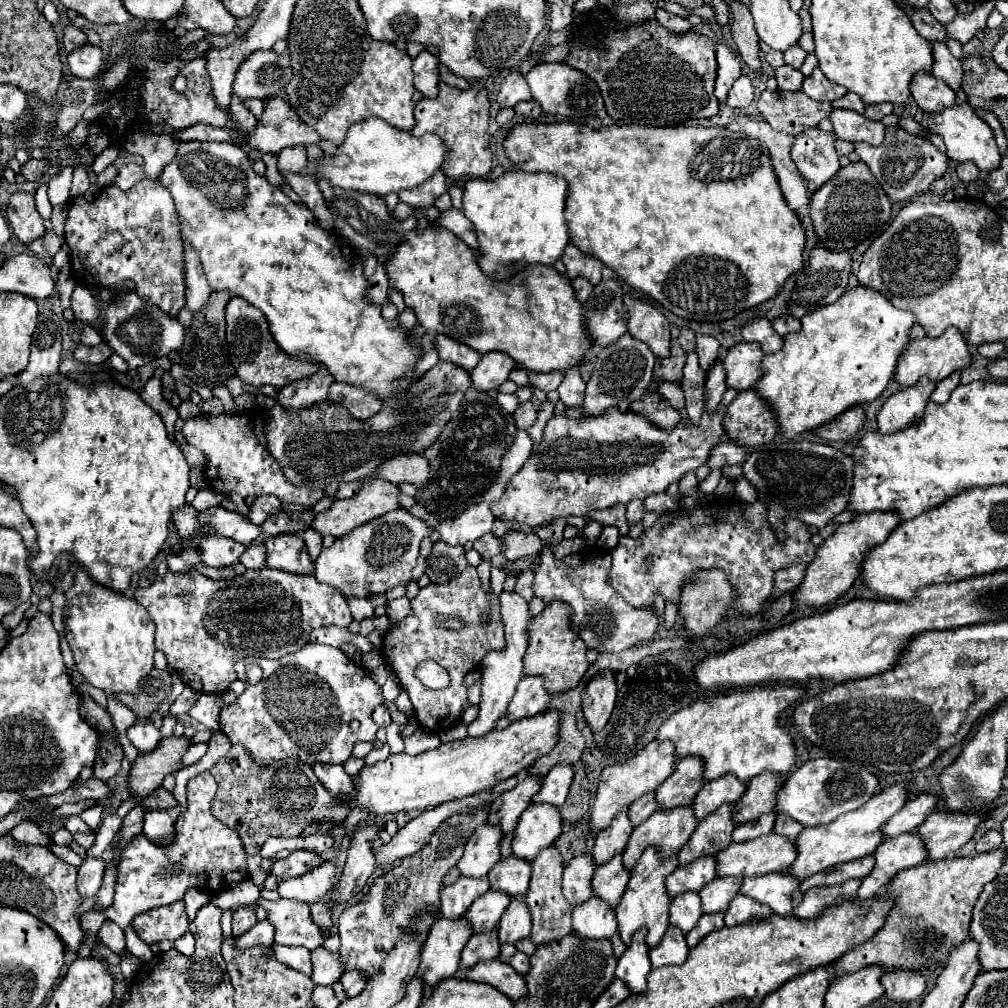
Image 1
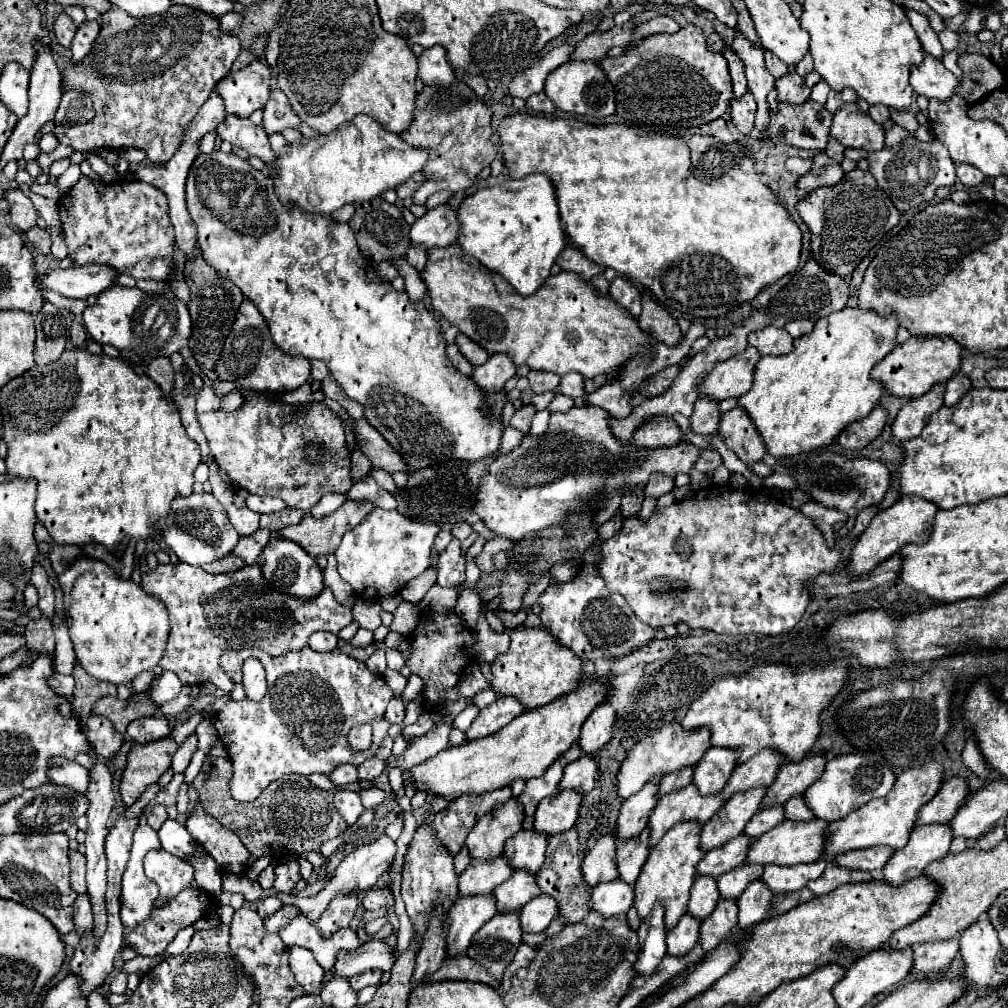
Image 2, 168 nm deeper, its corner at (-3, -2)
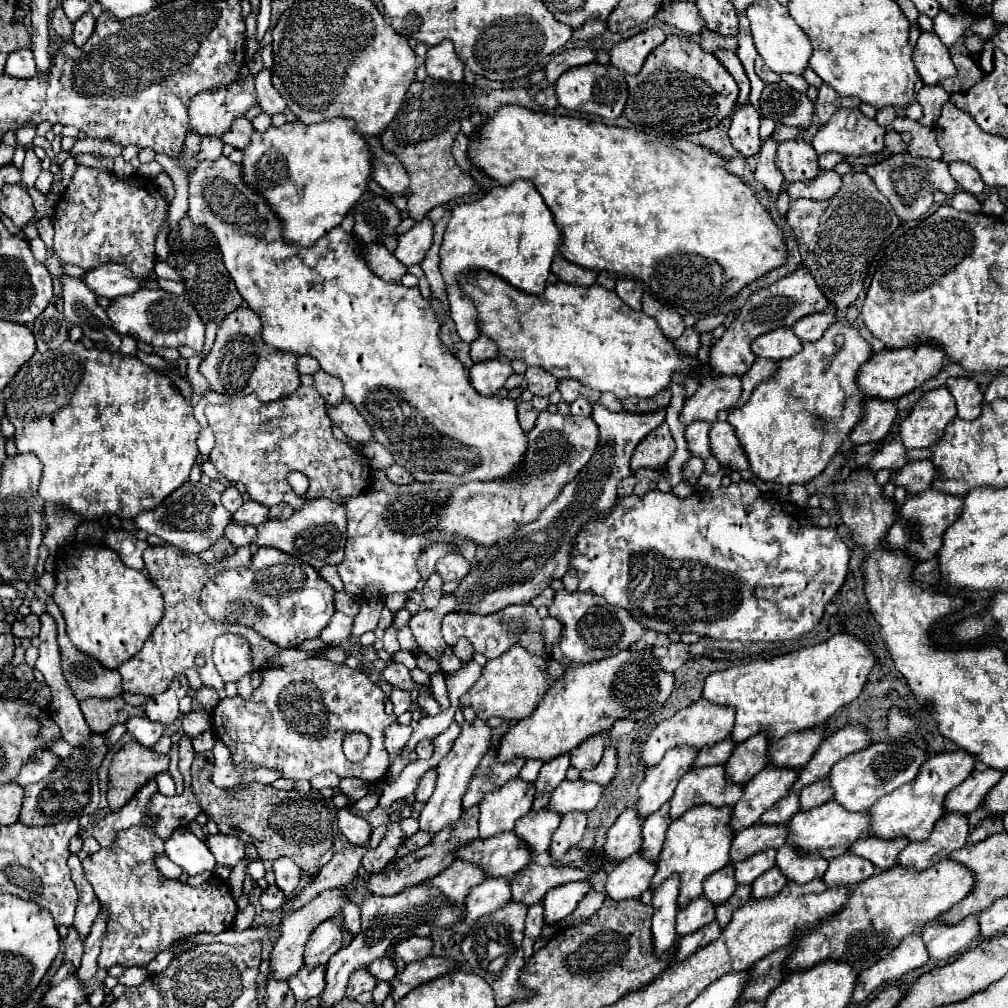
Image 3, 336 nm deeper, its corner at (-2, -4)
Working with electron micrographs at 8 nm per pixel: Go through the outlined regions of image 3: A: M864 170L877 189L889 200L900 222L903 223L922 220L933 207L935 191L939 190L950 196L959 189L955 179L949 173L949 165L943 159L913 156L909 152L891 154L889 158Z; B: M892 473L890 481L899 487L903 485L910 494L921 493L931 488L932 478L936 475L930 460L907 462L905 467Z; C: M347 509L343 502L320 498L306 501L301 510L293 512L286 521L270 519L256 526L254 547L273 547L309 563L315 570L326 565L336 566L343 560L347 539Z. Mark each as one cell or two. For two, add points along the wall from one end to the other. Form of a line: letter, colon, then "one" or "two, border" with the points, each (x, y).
A: one
B: one
C: one

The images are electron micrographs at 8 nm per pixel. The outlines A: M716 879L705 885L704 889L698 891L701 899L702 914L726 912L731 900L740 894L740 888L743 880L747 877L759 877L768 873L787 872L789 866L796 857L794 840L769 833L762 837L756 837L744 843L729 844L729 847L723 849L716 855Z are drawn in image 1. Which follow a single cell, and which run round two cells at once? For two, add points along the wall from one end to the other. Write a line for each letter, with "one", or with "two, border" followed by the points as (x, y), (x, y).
A: two, border (716, 877), (730, 875), (741, 876), (744, 879)

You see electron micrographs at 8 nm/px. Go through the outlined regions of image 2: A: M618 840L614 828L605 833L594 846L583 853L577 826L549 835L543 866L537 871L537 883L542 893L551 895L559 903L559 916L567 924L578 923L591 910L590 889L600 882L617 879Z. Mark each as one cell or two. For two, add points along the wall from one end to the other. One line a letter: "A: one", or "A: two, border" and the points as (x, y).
A: two, border (583, 853), (580, 870), (583, 881), (589, 889)

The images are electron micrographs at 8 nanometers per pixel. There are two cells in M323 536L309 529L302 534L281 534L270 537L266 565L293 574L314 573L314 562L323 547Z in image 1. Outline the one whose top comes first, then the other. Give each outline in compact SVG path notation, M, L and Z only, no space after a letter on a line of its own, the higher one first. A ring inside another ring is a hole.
M311 526L300 534L300 537L302 537L302 540L305 542L307 552L309 552L312 562L315 562L319 556L319 552L322 551L324 537L319 535L319 532L312 529Z
M281 534L268 539L269 545L273 545L266 557L268 568L293 574L314 573L314 562L300 534Z

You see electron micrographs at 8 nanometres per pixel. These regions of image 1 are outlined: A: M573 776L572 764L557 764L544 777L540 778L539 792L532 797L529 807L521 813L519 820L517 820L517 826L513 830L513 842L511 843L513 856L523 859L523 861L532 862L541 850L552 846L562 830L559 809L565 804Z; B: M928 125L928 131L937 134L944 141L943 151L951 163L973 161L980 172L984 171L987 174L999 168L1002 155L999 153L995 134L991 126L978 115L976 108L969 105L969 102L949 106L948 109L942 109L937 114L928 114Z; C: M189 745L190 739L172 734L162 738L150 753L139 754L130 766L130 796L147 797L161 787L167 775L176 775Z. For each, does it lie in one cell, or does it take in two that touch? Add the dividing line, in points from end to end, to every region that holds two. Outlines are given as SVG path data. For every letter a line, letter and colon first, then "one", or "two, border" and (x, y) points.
A: two, border (531, 804), (551, 804), (558, 809)
B: one
C: one

